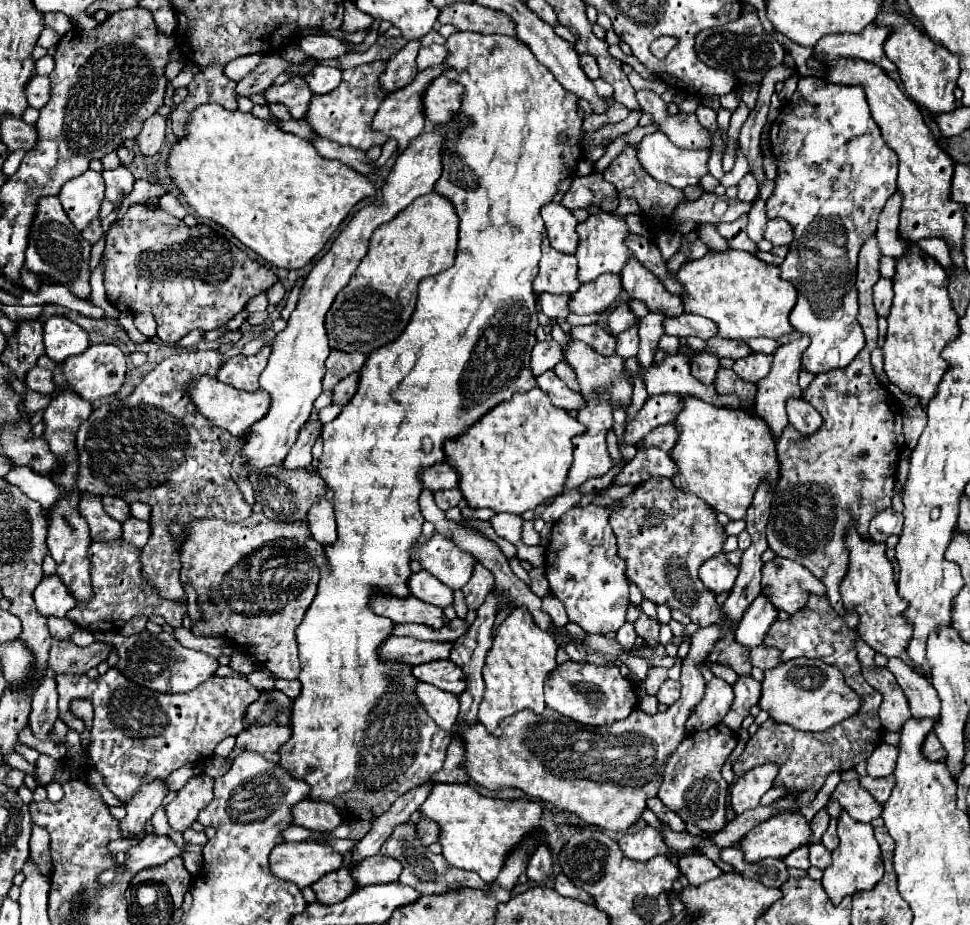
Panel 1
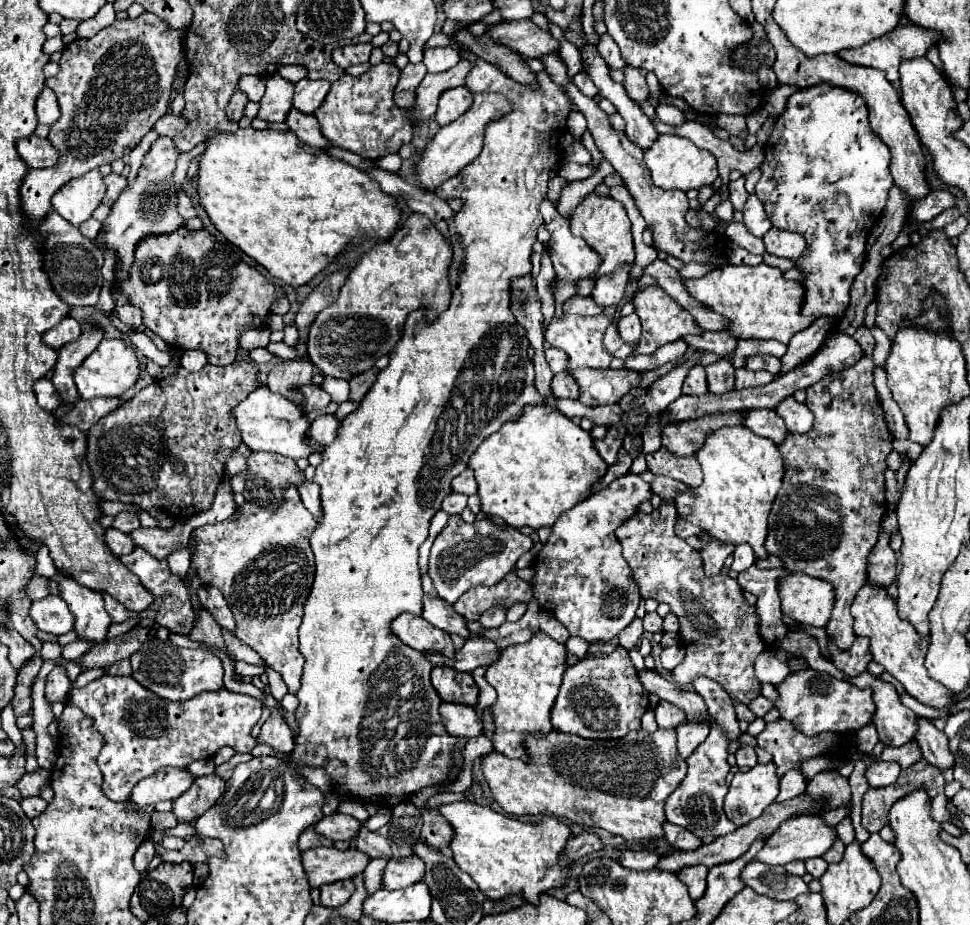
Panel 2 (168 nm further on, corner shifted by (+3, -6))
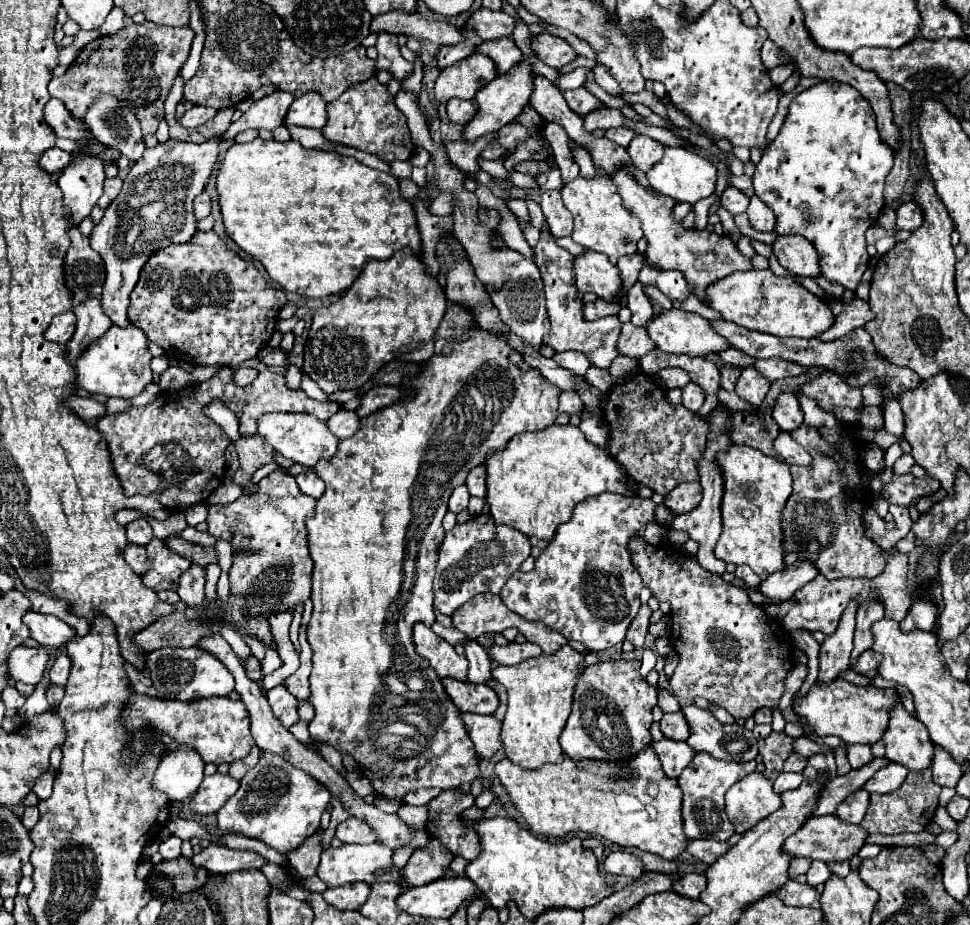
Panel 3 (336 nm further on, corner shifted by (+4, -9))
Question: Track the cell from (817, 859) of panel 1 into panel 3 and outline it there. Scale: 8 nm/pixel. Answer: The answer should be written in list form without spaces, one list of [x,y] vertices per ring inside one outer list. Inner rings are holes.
[[[813,862],[811,868],[809,868],[809,872],[807,872],[807,884],[809,886],[823,884],[823,882],[829,880],[829,876],[831,876],[831,872],[829,872],[829,868],[827,868],[825,862]]]

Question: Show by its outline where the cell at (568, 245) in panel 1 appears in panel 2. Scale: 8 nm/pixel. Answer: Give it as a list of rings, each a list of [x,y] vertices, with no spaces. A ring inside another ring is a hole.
[[[544,199],[542,205],[540,205],[540,213],[544,217],[544,225],[546,229],[550,231],[552,239],[548,241],[548,253],[552,257],[552,263],[554,263],[554,269],[556,269],[556,275],[558,279],[566,279],[566,281],[578,281],[578,279],[596,279],[596,271],[602,263],[602,257],[592,249],[588,247],[588,243],[580,237],[574,237],[570,233],[570,223],[568,219],[564,219],[558,211],[556,211],[556,205],[550,203],[550,199]]]

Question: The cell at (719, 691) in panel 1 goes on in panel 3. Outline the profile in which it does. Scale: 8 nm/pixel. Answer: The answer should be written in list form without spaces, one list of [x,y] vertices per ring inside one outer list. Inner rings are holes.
[[[663,738],[659,742],[653,742],[653,748],[655,748],[657,756],[661,758],[663,770],[665,770],[665,774],[669,778],[677,778],[681,774],[681,770],[697,754],[693,748],[687,746],[687,742],[673,742],[669,738]]]

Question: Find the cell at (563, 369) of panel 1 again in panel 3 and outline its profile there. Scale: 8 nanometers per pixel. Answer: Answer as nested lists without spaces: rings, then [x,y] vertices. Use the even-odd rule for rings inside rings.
[[[561,392],[559,398],[559,412],[567,412],[567,414],[581,414],[583,410],[583,402],[579,398],[577,392]]]

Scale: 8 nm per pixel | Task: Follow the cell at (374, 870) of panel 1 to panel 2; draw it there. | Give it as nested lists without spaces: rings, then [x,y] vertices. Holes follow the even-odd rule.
[[[418,857],[390,859],[384,871],[384,889],[402,889],[410,883],[422,881],[426,875],[426,865]]]

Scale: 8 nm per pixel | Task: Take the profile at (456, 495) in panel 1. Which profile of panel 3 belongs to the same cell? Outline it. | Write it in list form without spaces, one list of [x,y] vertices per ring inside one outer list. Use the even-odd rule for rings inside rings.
[[[457,486],[449,498],[449,510],[453,514],[459,514],[461,510],[467,508],[467,502],[469,502],[469,492],[465,486]]]

